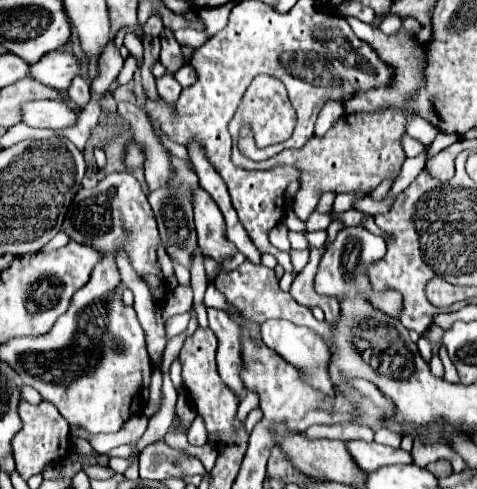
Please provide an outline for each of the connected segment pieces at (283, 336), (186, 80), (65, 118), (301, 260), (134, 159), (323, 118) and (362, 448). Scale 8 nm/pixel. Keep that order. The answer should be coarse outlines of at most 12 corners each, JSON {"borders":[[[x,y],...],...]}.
{"borders":[[[287,320],[261,324],[263,342],[333,396],[331,352],[319,334]],[[183,66],[175,74],[183,88],[191,86],[197,80],[193,66]],[[55,100],[27,102],[23,122],[33,128],[67,128],[77,114]],[[309,249],[290,250],[295,272],[301,272],[309,260]],[[135,142],[127,150],[125,166],[141,168],[143,152]],[[327,102],[317,118],[315,136],[327,134],[343,116],[339,102]],[[351,440],[347,450],[365,472],[413,464],[411,452]]]}

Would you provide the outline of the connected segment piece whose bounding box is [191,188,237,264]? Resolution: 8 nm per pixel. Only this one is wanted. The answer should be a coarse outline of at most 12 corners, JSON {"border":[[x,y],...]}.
{"border":[[195,188],[191,204],[199,248],[219,264],[233,256],[215,200]]}

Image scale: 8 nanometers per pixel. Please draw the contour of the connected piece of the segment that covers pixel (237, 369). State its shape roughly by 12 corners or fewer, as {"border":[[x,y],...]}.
{"border":[[207,308],[209,328],[219,338],[221,380],[239,396],[241,330],[227,312]]}

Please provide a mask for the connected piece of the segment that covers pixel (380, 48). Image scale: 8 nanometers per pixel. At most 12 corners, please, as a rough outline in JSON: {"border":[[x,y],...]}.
{"border":[[345,17],[394,70],[395,86],[354,94],[346,115],[405,108],[423,88],[425,50],[409,34],[385,35]]}

